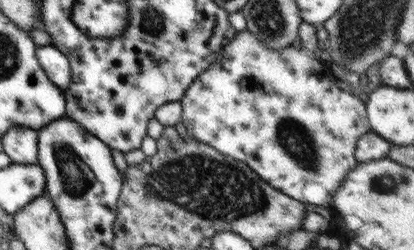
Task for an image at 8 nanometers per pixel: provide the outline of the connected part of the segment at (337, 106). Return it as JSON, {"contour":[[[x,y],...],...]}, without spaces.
{"contour":[[[302,21],[298,30],[301,47],[289,44],[281,51],[265,46],[249,30],[238,32],[235,39],[223,47],[221,55],[185,90],[180,100],[181,122],[193,139],[246,163],[273,189],[301,203],[329,208],[335,191],[359,162],[356,158],[357,143],[370,132],[370,125],[365,102],[360,96],[339,88],[338,78],[330,66],[315,56],[320,49],[317,46],[317,27]]]}

